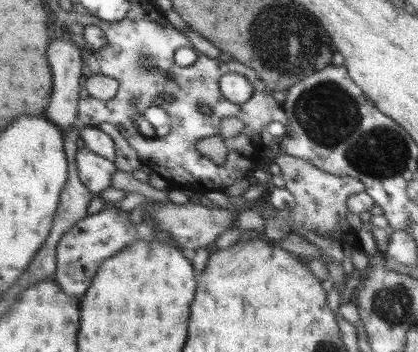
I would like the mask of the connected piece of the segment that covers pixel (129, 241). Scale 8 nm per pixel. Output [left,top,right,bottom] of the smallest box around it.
[53,201,155,300]

